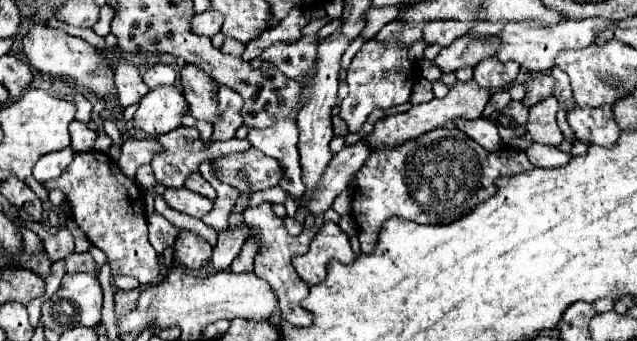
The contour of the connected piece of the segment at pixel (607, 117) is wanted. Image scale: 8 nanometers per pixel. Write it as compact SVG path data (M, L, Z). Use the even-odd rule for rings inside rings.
M603 105L603 107L575 107L573 111L567 113L567 123L575 131L575 137L585 143L595 143L603 147L613 147L619 139L619 125L613 119L613 107Z

